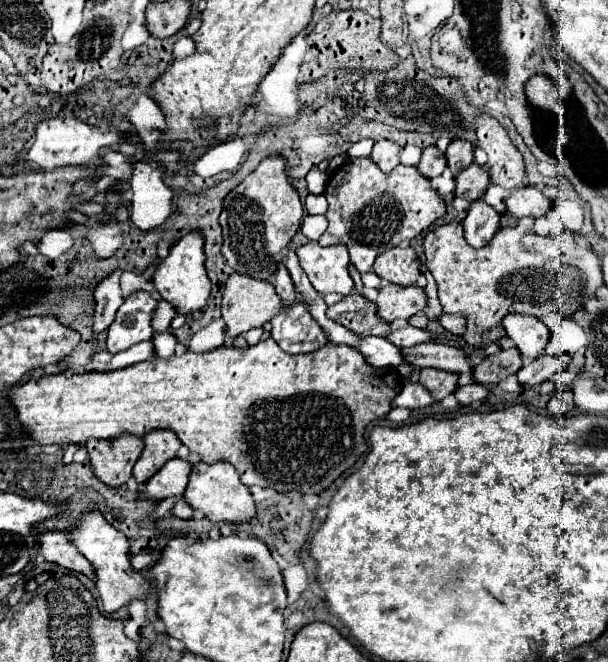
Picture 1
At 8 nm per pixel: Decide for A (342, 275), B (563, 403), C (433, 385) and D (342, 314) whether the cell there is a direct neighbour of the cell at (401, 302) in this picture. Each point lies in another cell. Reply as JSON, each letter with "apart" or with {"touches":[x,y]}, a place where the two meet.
{"A":"apart","B":"apart","C":"apart","D":{"touches":[380,316]}}

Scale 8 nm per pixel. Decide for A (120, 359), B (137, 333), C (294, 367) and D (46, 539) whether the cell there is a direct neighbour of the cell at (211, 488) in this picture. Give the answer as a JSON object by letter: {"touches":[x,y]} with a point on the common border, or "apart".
{"A":"apart","B":"apart","C":{"touches":[231,465]},"D":"apart"}

